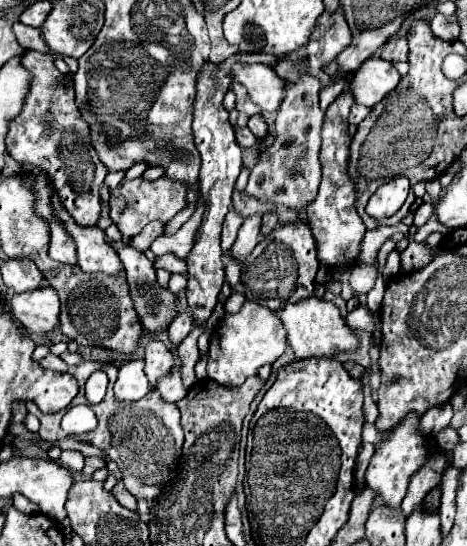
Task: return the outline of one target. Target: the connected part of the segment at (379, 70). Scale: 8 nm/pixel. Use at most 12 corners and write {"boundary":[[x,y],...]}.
{"boundary":[[368,58],[350,86],[372,108],[400,82],[392,62]]}

